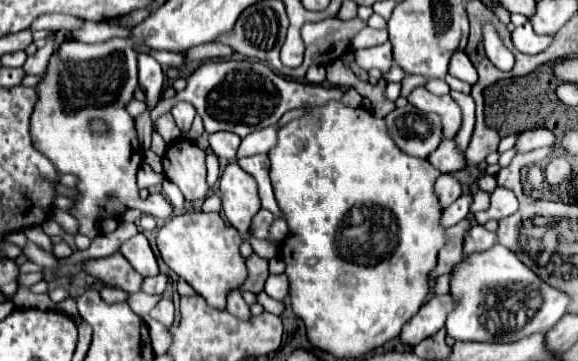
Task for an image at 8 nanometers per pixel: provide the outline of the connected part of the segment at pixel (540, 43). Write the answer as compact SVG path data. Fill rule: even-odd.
M526 21L524 25L516 27L512 31L512 43L518 51L526 53L526 55L534 55L534 53L542 53L542 49L546 49L550 45L554 37L552 35L538 35L534 33L530 21Z

